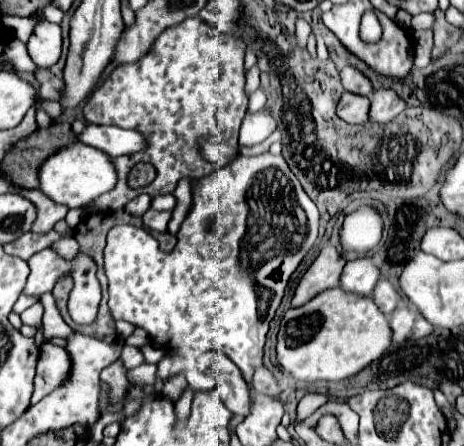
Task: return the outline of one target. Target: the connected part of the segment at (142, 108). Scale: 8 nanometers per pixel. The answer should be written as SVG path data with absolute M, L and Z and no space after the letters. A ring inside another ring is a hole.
M198 16L184 20L182 24L168 28L162 32L162 36L158 36L158 40L154 42L152 50L138 60L136 64L126 64L116 68L86 100L84 104L84 120L88 124L114 124L120 128L128 128L128 130L136 130L140 132L144 138L150 138L150 142L146 142L146 148L142 152L136 154L128 154L128 156L118 156L112 158L112 164L118 172L118 184L114 186L114 190L104 192L102 196L98 196L98 200L94 204L88 204L82 210L88 208L98 208L98 210L120 210L124 208L124 204L128 204L132 198L140 196L140 194L150 194L150 196L158 196L158 194L172 194L176 184L182 178L202 178L202 176L210 176L210 172L218 170L216 164L206 162L200 152L198 152L198 138L200 136L208 136L208 134L226 134L230 138L232 144L232 154L238 148L238 130L240 124L244 120L246 108L248 108L248 94L244 90L246 86L246 68L244 68L244 52L246 52L246 42L240 36L232 36L232 34L222 34L218 28L214 28L212 24L200 20ZM138 162L148 162L156 168L156 178L150 186L146 188L138 188L132 190L126 184L126 176L130 172L130 168Z

